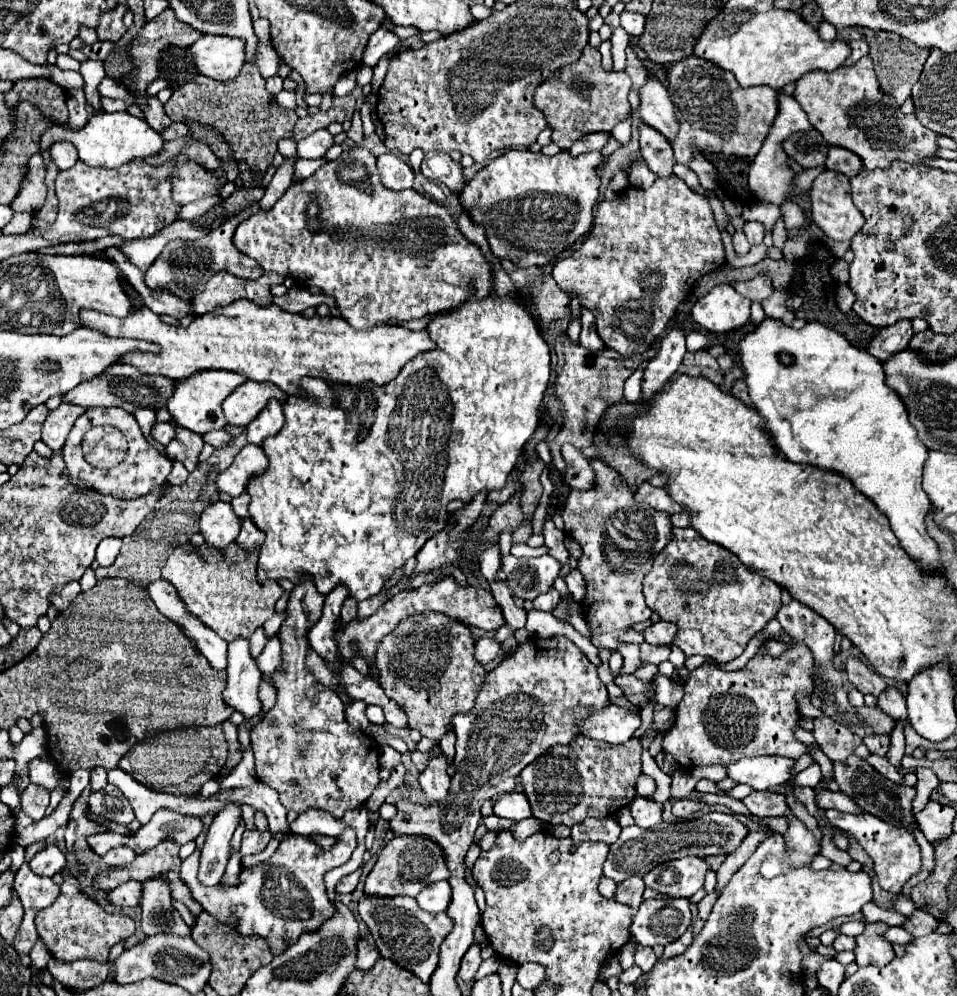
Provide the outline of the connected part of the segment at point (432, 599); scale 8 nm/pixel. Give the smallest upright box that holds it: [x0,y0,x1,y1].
[335,576,505,666]

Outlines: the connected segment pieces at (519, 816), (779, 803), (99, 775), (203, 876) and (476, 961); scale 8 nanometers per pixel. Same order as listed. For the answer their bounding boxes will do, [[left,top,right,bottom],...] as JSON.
[[493,792,533,822],[743,790,791,818],[91,768,107,790],[199,804,241,886],[459,944,481,980]]

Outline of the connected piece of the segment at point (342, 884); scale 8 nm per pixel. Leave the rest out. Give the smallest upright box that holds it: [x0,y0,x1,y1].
[335,868,361,894]

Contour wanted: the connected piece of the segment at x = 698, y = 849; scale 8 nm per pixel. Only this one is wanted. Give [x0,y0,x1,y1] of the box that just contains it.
[603,812,749,882]

